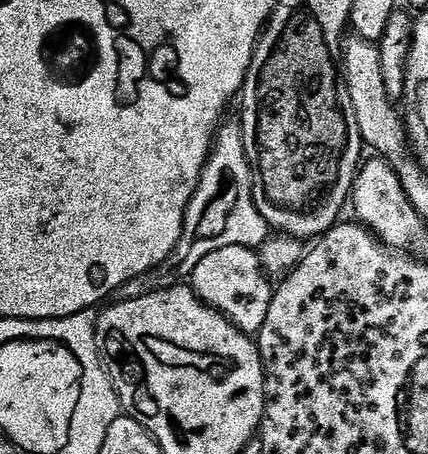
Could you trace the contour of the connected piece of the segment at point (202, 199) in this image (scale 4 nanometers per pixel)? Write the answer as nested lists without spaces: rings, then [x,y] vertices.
[[[236,123],[221,124],[216,130],[198,187],[188,204],[184,216],[184,234],[180,236],[176,250],[172,252],[170,260],[163,261],[150,272],[128,281],[127,288],[131,296],[140,297],[143,293],[156,293],[160,289],[172,288],[172,265],[178,272],[187,274],[193,262],[210,251],[218,251],[231,245],[259,250],[260,246],[269,240],[270,226],[254,203],[253,180],[252,164],[249,163],[244,150],[243,129]]]

